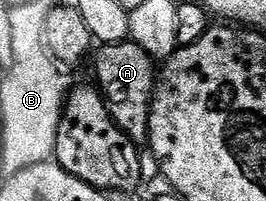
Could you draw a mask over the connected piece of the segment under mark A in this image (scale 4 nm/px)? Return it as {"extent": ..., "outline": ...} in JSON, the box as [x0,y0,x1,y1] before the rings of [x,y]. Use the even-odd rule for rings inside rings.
{"extent":[95,41,157,145],"outline":[[[130,41],[109,43],[98,48],[99,64],[95,71],[99,74],[98,86],[105,92],[107,108],[113,121],[137,145],[148,142],[151,94],[155,92],[157,63],[141,49],[141,45]]]}

